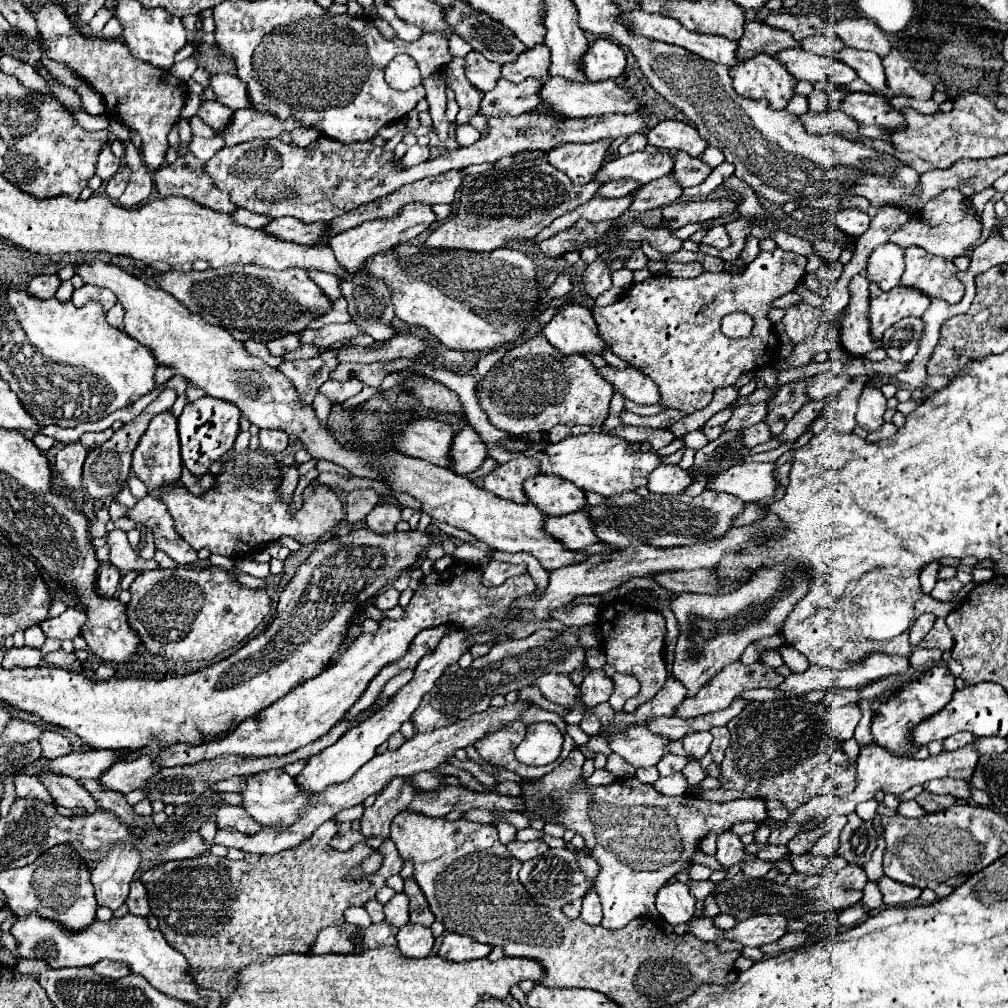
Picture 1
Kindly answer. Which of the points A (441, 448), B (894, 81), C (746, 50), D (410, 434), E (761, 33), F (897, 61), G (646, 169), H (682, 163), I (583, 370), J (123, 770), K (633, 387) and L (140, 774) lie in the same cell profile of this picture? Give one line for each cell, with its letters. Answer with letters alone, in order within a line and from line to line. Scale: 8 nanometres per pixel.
A D
B F
C E
G
H
I
J L
K

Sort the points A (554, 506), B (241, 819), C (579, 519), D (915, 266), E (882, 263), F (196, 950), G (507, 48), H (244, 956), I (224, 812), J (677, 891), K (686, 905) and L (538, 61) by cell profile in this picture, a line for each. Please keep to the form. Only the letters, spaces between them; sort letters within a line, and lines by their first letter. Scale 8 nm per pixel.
A
B I
C
D
E
F H
G
J K
L

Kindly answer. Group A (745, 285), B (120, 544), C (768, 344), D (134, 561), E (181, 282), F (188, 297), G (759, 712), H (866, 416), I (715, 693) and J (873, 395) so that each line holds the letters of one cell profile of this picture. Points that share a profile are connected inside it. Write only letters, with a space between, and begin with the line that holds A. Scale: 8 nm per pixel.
A C
B D
E F
G
H J
I

